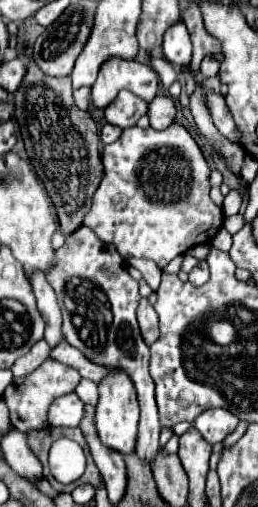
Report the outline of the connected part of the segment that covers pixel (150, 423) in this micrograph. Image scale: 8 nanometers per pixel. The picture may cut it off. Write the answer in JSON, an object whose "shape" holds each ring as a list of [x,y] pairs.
{"shape":[[[80,227],[78,231],[70,233],[64,247],[56,251],[56,257],[60,263],[56,263],[46,279],[56,291],[58,305],[62,309],[62,333],[66,341],[72,347],[80,349],[90,361],[106,367],[118,367],[132,377],[140,403],[136,453],[140,455],[140,459],[152,461],[156,451],[160,449],[158,435],[162,427],[154,401],[154,381],[148,373],[150,351],[142,341],[136,323],[136,307],[140,301],[138,281],[130,277],[128,265],[118,255],[118,251],[112,245],[102,243],[102,239],[98,239],[98,235],[90,231],[90,227]]]}

